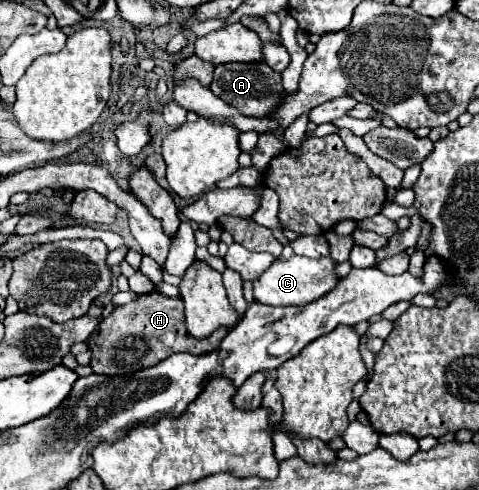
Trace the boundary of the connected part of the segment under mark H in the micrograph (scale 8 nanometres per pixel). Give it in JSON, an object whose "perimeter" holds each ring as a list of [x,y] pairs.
{"perimeter":[[[156,291],[138,295],[134,301],[116,307],[106,319],[100,321],[100,331],[96,337],[90,337],[88,349],[92,351],[90,367],[98,375],[124,375],[124,373],[136,373],[140,369],[152,367],[160,363],[162,359],[174,355],[174,353],[192,353],[202,355],[218,349],[218,343],[224,339],[224,335],[230,331],[230,327],[218,327],[210,337],[206,339],[194,339],[184,323],[184,303],[182,299],[170,299]]]}

